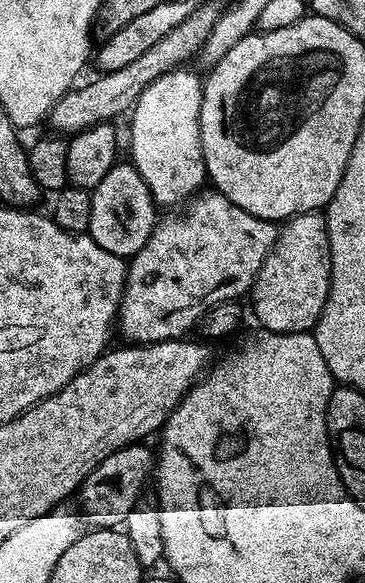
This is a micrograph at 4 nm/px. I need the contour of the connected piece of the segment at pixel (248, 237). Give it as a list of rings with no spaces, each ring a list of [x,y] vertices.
[[[204,189],[199,192],[183,208],[184,215],[176,215],[173,219],[161,218],[156,224],[156,228],[152,230],[151,237],[146,241],[146,245],[142,245],[142,249],[134,256],[131,256],[130,262],[127,264],[128,277],[124,281],[124,296],[120,298],[120,313],[118,316],[118,331],[125,335],[125,340],[131,341],[133,344],[141,343],[161,343],[167,339],[182,339],[189,334],[188,330],[195,328],[199,324],[201,317],[209,311],[214,305],[219,303],[231,303],[239,300],[239,295],[247,296],[252,289],[252,283],[258,277],[258,273],[262,269],[262,265],[266,261],[266,257],[270,253],[272,246],[276,244],[276,236],[278,227],[273,220],[259,219],[254,217],[254,213],[246,213],[246,209],[238,209],[238,205],[234,205],[234,201],[230,201],[226,196],[221,195],[215,189]]]

